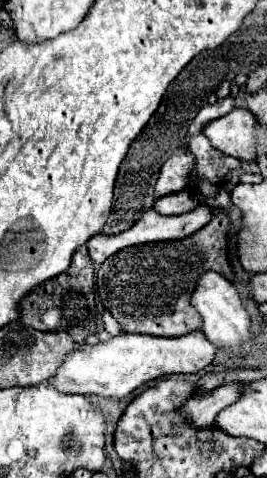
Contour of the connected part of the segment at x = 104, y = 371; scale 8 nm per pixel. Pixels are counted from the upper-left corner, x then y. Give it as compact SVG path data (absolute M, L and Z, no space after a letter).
M192 332L180 338L158 338L144 334L118 334L106 342L84 344L64 356L50 384L62 394L96 394L102 398L126 398L130 392L148 380L166 374L192 374L206 368L216 354L216 348L204 334Z

